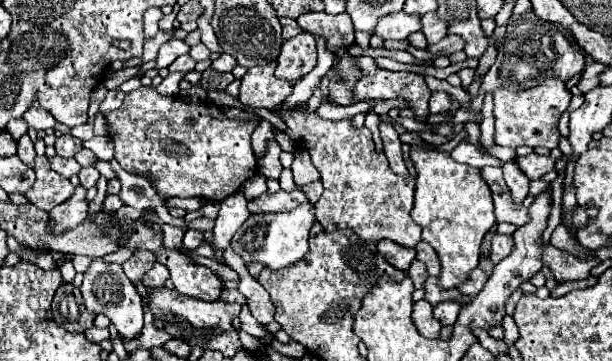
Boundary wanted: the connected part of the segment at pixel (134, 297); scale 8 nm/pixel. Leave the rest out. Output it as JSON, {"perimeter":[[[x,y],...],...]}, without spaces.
{"perimeter":[[[95,258],[83,274],[81,294],[85,300],[85,308],[93,314],[105,314],[115,324],[121,338],[133,340],[135,334],[141,332],[141,328],[143,328],[141,296],[137,294],[131,280],[125,276],[121,264],[107,264],[107,262],[103,262],[103,258]]]}

